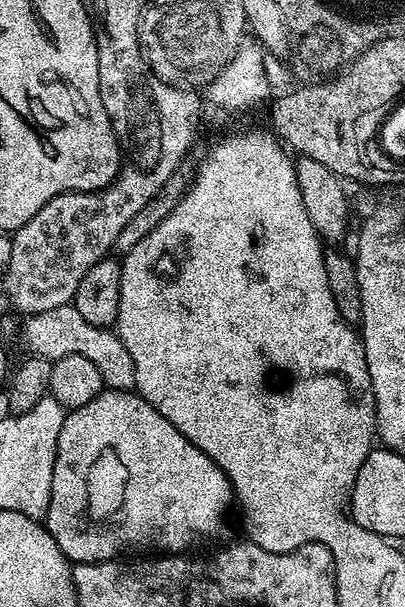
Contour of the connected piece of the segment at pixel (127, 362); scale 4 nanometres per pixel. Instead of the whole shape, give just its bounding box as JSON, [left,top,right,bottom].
[22,305,135,391]

